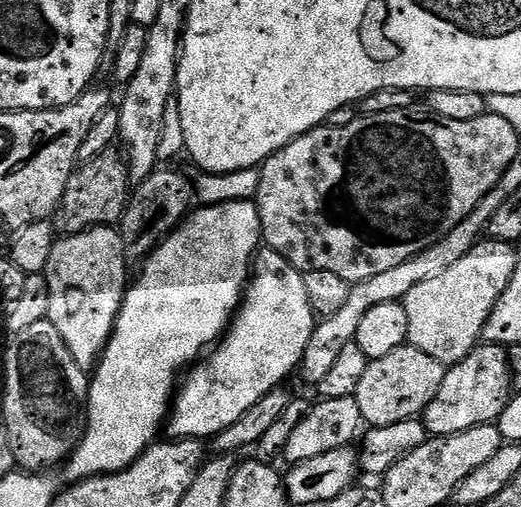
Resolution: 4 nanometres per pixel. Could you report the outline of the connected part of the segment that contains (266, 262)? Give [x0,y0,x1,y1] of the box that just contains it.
[165,249,317,441]

